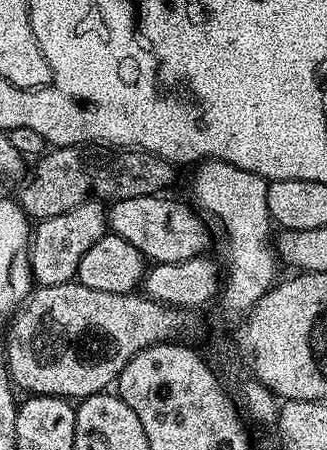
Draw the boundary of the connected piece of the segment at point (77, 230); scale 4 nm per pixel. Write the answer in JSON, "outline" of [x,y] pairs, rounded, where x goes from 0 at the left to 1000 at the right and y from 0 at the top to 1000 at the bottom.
{"outline":[[[297,442],[232,456],[208,473],[113,489],[92,527],[92,596],[119,638],[196,633],[235,613],[245,571],[330,520],[330,469]]]}

